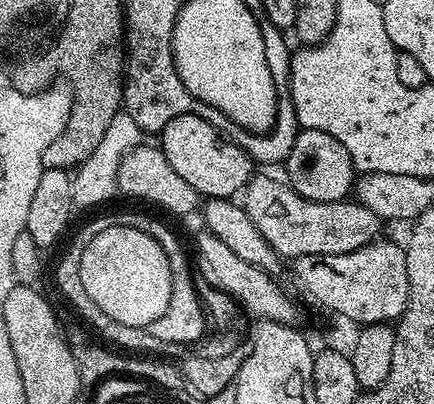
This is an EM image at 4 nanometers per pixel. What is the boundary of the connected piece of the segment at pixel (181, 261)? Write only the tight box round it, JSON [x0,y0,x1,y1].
[111,211,209,345]

